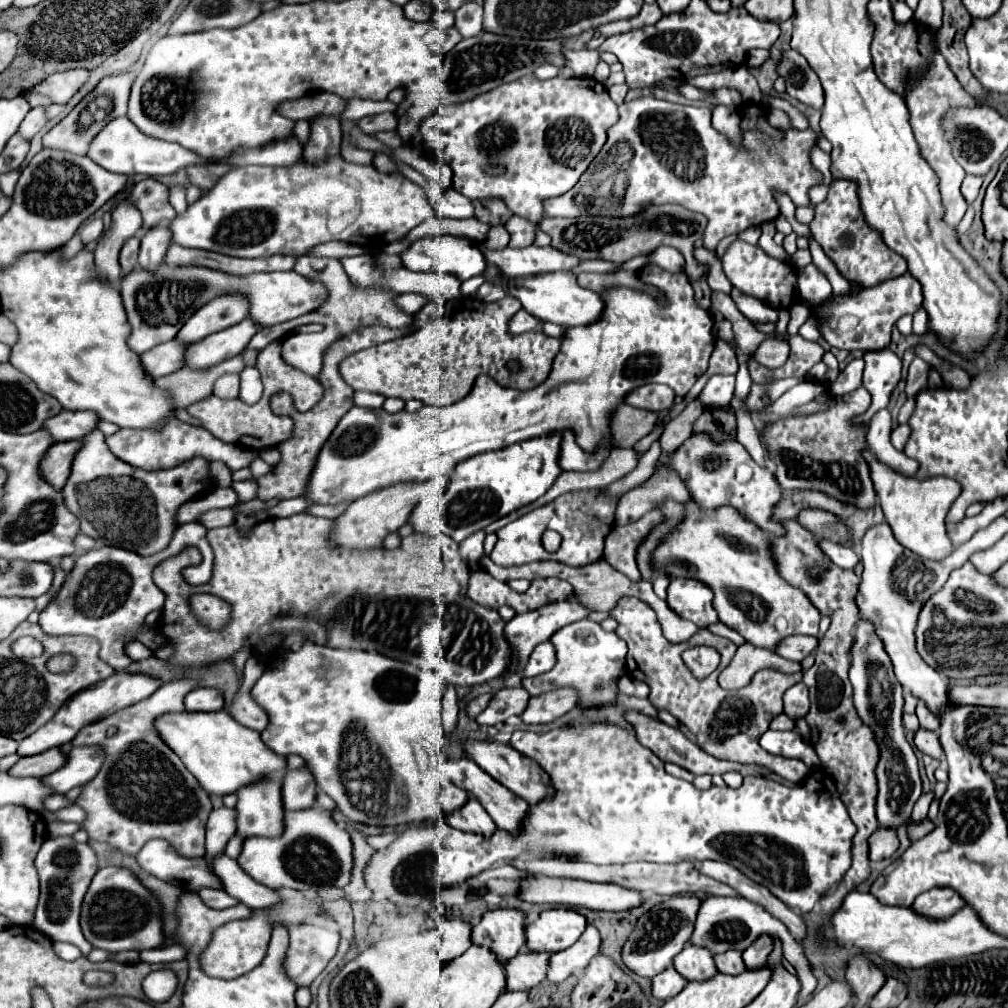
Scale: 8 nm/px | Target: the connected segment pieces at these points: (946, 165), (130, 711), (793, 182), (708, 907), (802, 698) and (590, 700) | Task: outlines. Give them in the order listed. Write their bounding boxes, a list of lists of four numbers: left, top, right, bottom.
[[903,51,977,225],[73,677,213,857],[545,97,823,249],[689,895,817,1007],[785,683,809,721],[523,619,625,705]]

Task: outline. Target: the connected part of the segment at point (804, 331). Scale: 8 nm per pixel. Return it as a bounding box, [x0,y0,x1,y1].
[799,317,821,341]

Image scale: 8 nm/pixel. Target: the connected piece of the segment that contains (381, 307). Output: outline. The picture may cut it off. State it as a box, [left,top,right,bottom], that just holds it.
[247,255,413,351]

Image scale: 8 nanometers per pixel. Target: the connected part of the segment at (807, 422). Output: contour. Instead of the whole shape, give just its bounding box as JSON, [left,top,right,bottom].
[763,389,875,509]

